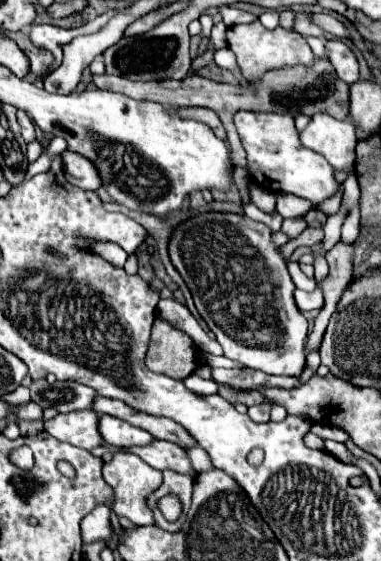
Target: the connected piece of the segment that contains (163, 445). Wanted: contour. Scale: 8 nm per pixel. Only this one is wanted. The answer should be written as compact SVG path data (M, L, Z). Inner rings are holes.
M155 439L153 443L149 445L143 445L143 447L129 447L129 449L117 449L109 443L101 443L103 447L111 449L111 451L123 451L123 453L135 453L139 455L145 463L149 463L151 467L163 471L163 469L173 469L177 473L191 473L193 467L191 467L191 461L187 457L187 453L175 445L175 443L169 443L169 441L161 441L161 439Z

